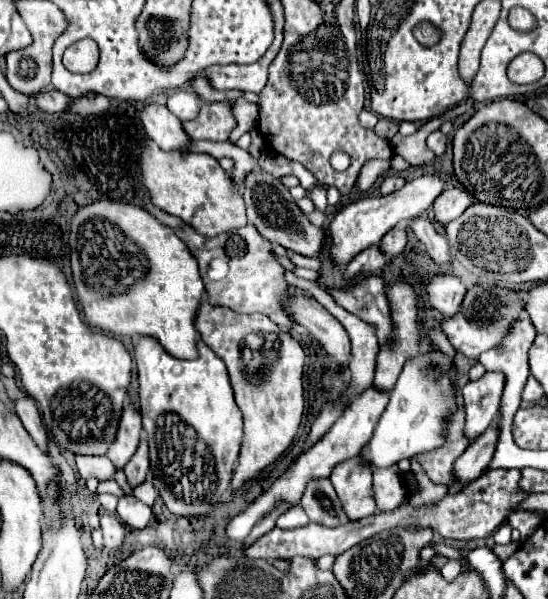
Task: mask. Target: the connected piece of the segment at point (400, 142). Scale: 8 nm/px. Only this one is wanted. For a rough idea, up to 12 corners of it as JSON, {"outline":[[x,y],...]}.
{"outline":[[465,104],[425,122],[411,136],[395,134],[393,152],[411,166],[435,158],[425,138],[445,120],[467,112]]}

